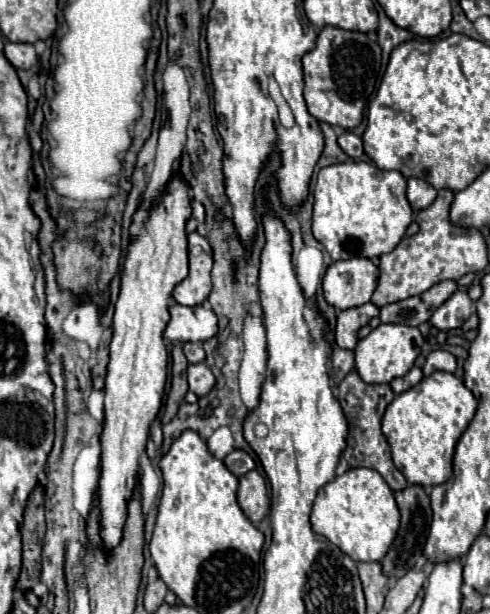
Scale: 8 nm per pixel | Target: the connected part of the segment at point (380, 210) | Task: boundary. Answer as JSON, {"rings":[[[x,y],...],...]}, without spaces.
{"rings":[[[346,161],[320,169],[314,189],[312,233],[334,261],[350,257],[374,259],[390,253],[402,241],[412,223],[406,199],[406,179],[398,171],[382,171],[374,163]]]}

